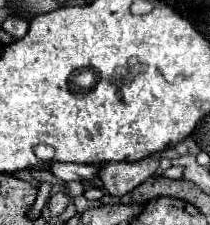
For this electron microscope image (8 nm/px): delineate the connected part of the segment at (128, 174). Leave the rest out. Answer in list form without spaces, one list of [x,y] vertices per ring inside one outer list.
[[[146,157],[136,163],[106,163],[100,169],[100,179],[110,195],[126,195],[146,179],[150,179],[158,169],[158,157]]]

